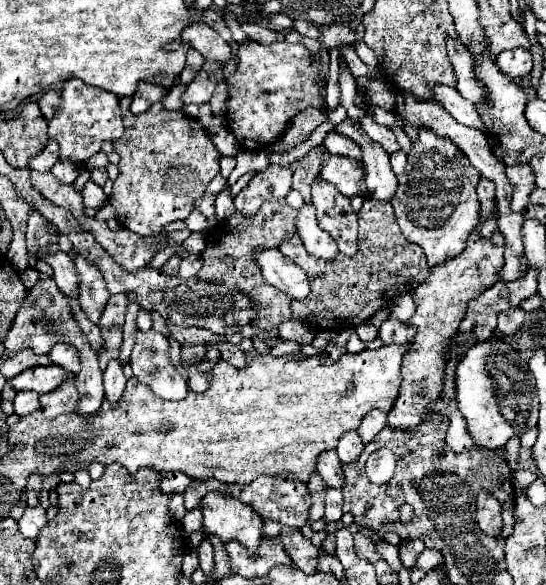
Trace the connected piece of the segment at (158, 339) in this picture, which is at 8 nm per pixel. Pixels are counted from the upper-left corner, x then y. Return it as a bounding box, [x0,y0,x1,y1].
[129,329,187,399]

